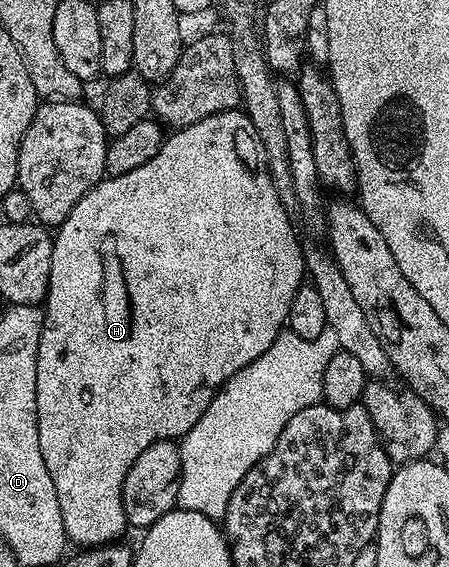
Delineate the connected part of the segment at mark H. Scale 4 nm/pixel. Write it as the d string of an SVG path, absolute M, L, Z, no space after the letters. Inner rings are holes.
M234 109L220 111L211 117L203 117L203 121L197 121L195 125L187 125L174 130L161 144L159 153L155 153L155 157L151 157L151 161L147 161L147 165L139 165L139 169L131 169L131 173L111 175L102 179L100 183L96 183L81 198L79 205L75 205L75 209L71 209L71 213L67 213L67 221L63 221L60 227L56 228L53 235L53 252L51 253L49 292L45 295L43 304L45 324L41 330L39 349L37 350L37 428L39 429L39 453L43 453L43 465L47 465L47 473L51 473L51 481L55 481L55 489L59 497L59 513L63 513L63 529L66 540L70 544L78 543L76 545L78 548L88 549L103 547L120 540L121 534L127 531L121 490L123 481L127 477L127 469L131 469L131 465L135 465L135 457L139 457L139 453L143 453L143 449L147 449L147 445L155 445L164 439L177 441L184 437L193 428L195 421L199 421L199 417L203 417L207 405L211 405L211 401L217 395L217 390L231 377L235 377L235 373L239 373L239 369L251 365L251 361L255 361L255 357L263 357L263 353L267 353L267 349L271 349L271 341L275 341L275 337L281 334L289 317L291 301L299 286L297 275L304 276L306 274L303 243L302 240L296 239L297 231L293 228L289 215L290 212L281 203L279 193L273 184L273 178L269 172L269 162L265 159L263 141L259 141L259 133L255 133L255 125L251 125L249 116L245 114L244 110Z

